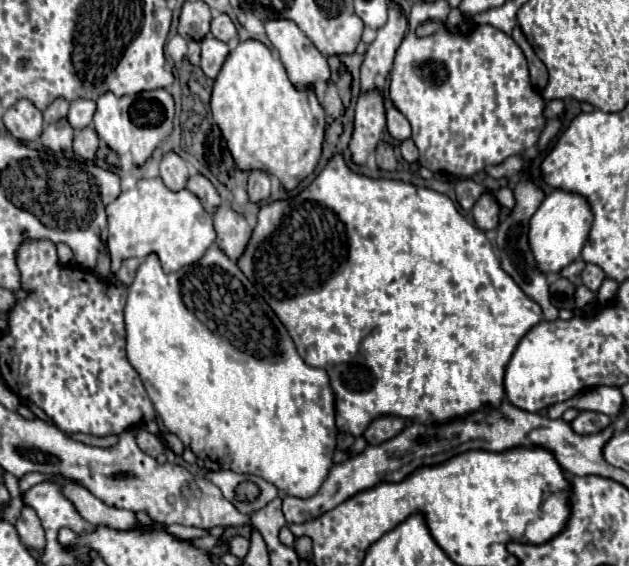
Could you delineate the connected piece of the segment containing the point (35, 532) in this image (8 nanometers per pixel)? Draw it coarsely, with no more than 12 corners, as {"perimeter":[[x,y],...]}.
{"perimeter":[[24,505],[16,521],[20,541],[44,549],[44,529],[32,507]]}

